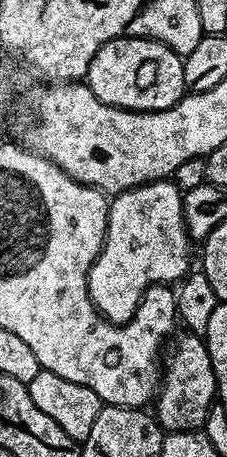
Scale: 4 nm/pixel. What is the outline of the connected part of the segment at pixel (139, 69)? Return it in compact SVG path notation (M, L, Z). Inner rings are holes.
M118 36L102 44L97 54L93 54L93 62L89 62L87 67L85 83L101 102L111 106L128 108L134 112L165 110L173 107L185 95L183 57L159 40L149 40L146 36Z

